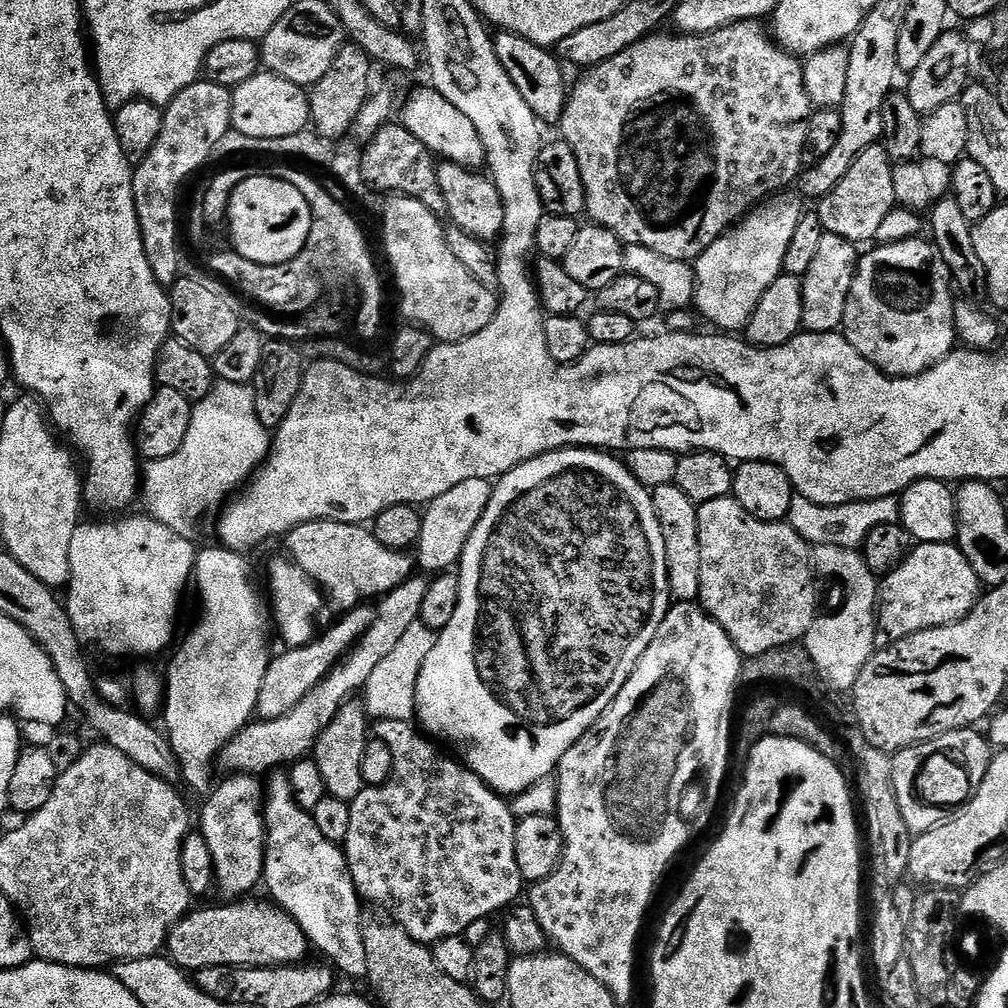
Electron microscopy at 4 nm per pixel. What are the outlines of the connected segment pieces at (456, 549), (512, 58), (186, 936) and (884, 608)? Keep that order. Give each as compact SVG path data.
M470 478L470 482L462 482L454 486L454 490L446 490L442 498L432 501L423 509L420 539L414 554L421 573L444 574L459 565L460 555L464 553L470 534L474 534L482 514L486 514L493 487L491 480Z
M497 31L494 43L502 70L506 70L506 74L510 74L510 82L514 82L514 86L518 86L518 94L522 94L526 106L530 106L530 110L534 110L537 120L545 125L559 125L570 95L570 84L564 81L563 70L565 71L565 69L562 67L561 61L549 49L530 42L513 32Z
M252 899L224 902L228 904L221 908L197 907L189 911L168 932L166 952L172 963L192 974L210 966L277 968L283 964L305 963L310 945L302 926L275 903L259 904Z
M917 543L902 563L879 581L876 627L881 641L901 640L915 632L961 620L982 595L981 573L970 566L955 543Z

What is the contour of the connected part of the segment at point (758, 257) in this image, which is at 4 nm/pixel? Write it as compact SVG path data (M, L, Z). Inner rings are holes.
M785 190L769 196L739 224L719 236L694 261L694 308L703 319L705 316L720 330L747 329L748 320L758 302L762 302L762 294L766 294L766 290L770 290L773 282L784 272L786 254L790 250L790 242L794 242L794 230L798 230L798 222L806 214L804 204L805 197L796 190Z

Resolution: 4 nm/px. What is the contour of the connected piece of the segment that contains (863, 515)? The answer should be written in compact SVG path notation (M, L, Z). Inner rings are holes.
M793 495L787 523L797 530L800 537L813 547L836 546L859 549L865 537L876 526L896 524L900 521L900 499L884 496L882 499L859 500L856 503L839 504L836 507L822 507L812 503L805 496Z

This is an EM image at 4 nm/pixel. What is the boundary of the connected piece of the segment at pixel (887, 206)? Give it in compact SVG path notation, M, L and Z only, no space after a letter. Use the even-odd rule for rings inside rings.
M883 143L872 144L846 170L846 178L834 186L832 193L818 204L818 215L825 232L838 234L838 238L846 238L853 244L863 245L863 240L875 241L878 226L886 219L893 208L897 207L894 198L894 174L892 173L894 161L888 155Z

